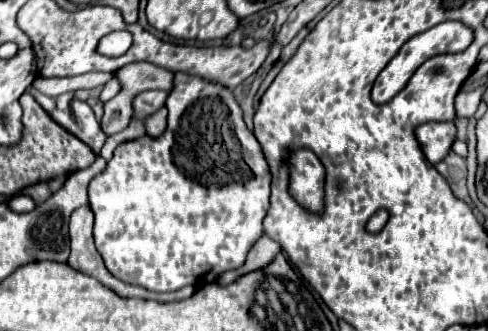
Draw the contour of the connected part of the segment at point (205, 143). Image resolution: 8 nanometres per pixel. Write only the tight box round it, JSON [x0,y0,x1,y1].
[89,74,272,292]

